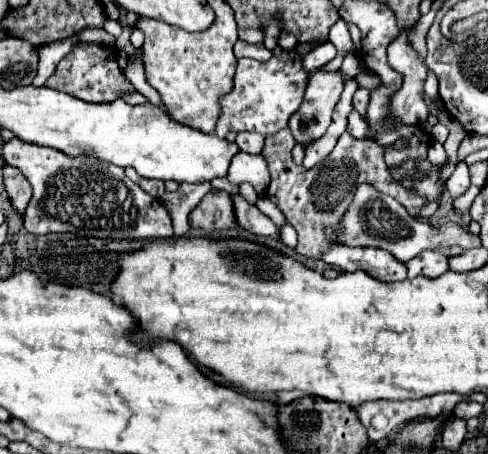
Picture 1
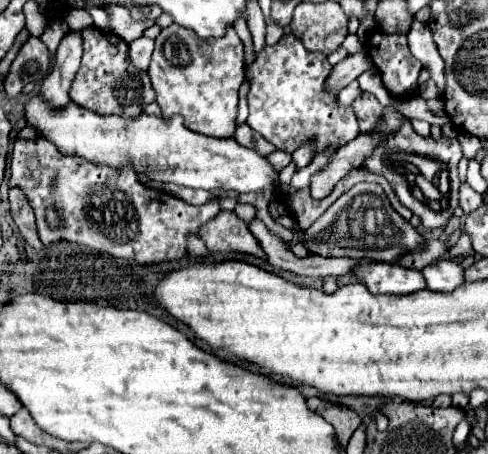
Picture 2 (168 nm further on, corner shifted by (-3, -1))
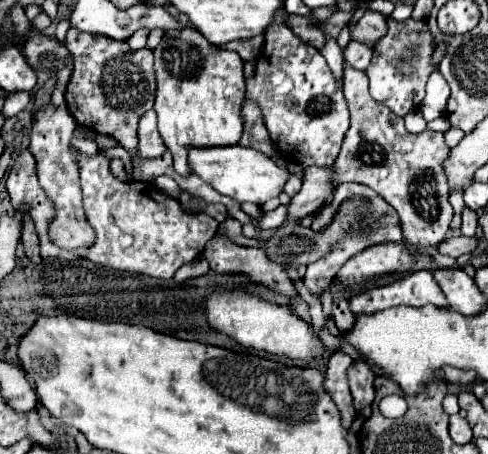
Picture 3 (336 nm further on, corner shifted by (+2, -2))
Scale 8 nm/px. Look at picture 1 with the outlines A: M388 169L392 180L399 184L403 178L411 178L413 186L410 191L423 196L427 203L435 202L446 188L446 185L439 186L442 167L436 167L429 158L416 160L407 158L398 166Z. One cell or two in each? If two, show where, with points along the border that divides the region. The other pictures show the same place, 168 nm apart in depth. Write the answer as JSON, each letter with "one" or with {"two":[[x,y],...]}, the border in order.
{"A":"one"}

